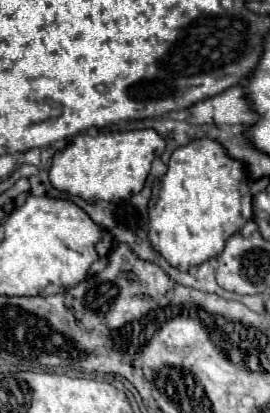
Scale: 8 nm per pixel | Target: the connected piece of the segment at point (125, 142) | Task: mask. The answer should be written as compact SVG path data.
M153 129L117 131L117 134L99 132L97 136L77 134L65 150L53 156L49 180L53 188L79 196L87 204L95 204L99 200L123 200L143 188L151 162L163 152L163 148L165 140Z

